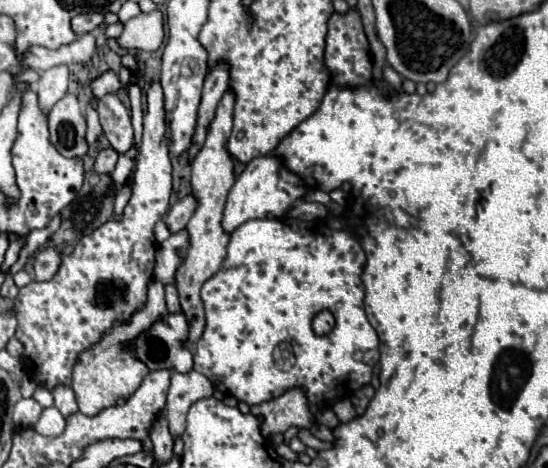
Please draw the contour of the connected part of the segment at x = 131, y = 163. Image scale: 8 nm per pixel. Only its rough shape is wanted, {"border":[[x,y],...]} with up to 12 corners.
{"border":[[136,149],[120,155],[112,179],[116,185],[132,181]]}

